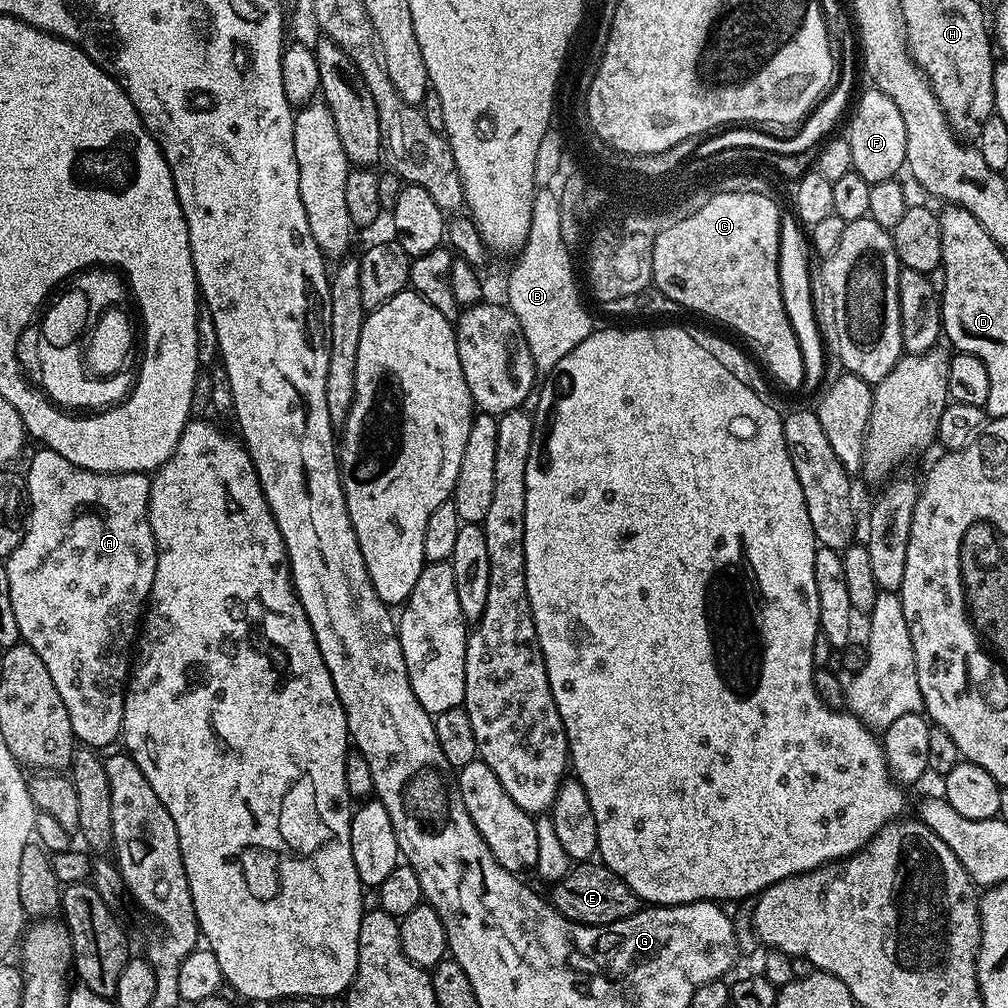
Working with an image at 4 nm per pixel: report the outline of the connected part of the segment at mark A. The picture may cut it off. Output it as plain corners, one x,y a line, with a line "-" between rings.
40,446
35,449
32,461
28,464
28,480
26,476
26,527
24,537
19,546
6,557
9,572
10,603
14,610
15,621
20,631
20,639
29,644
42,658
50,679
58,694
62,694
66,710
69,711
70,724
73,727
75,739
81,745
93,750
103,750
107,744
121,739
124,727
124,689
130,675
130,657
134,652
134,641
138,636
138,625
142,620
142,613
149,603
156,569
156,543
154,534
150,530
148,517
148,499
152,485
149,473
146,472
91,472
85,468
74,466
74,462
66,462
62,454

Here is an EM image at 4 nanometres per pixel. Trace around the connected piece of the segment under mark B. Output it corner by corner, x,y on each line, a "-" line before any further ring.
552,186
537,187
534,194
534,202
530,210
530,234
526,234
524,247
520,249
515,257
516,265
512,268
512,273
508,276
508,300
507,307
518,318
522,326
522,334
526,338
526,346
530,348
530,358
537,373
547,374
594,331
592,316
584,309
584,304
580,301
580,292
576,289
576,272
572,269
572,256
568,253
568,244
564,241
564,218
565,209
562,207
562,200
556,197
556,192

